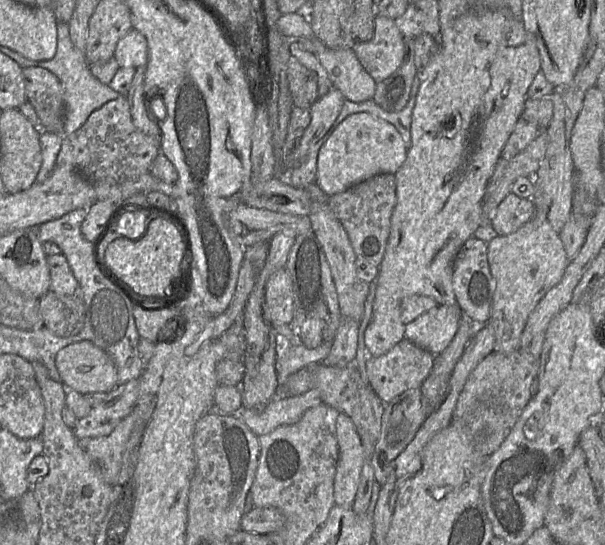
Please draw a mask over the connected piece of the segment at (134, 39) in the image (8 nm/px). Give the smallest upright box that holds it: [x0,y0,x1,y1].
[113,29,148,68]

